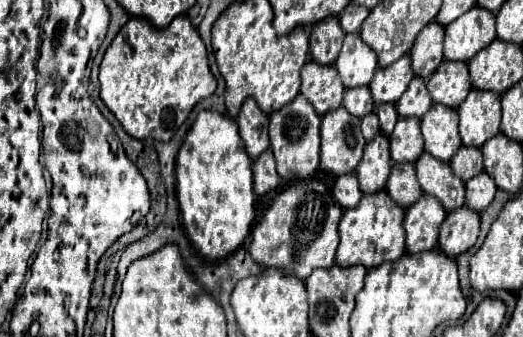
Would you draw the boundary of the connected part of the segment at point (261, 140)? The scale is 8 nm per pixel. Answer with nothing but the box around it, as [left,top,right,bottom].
[235,99,269,161]

